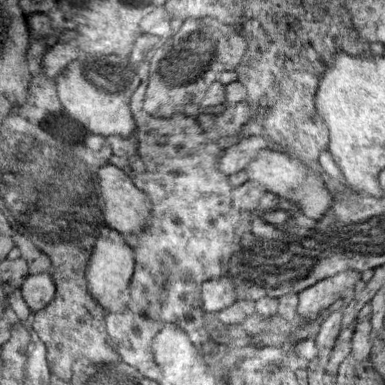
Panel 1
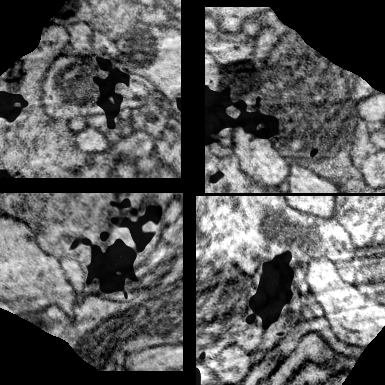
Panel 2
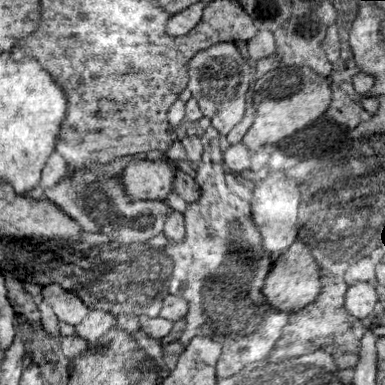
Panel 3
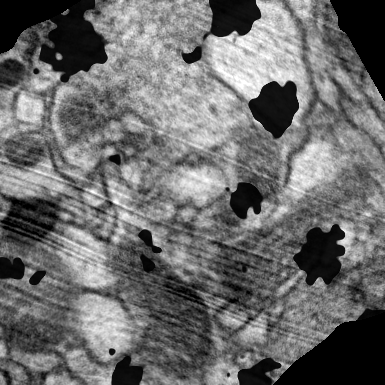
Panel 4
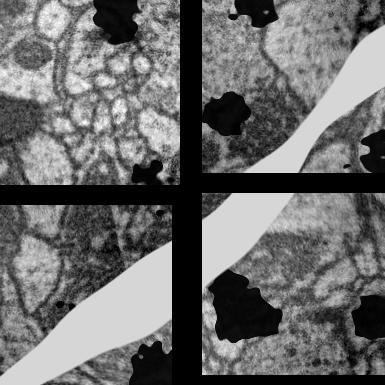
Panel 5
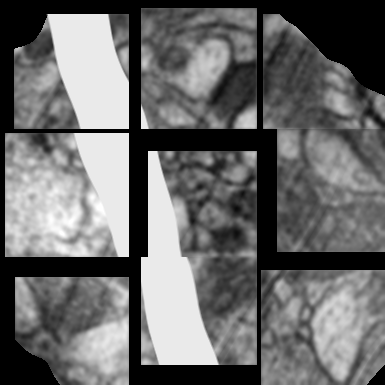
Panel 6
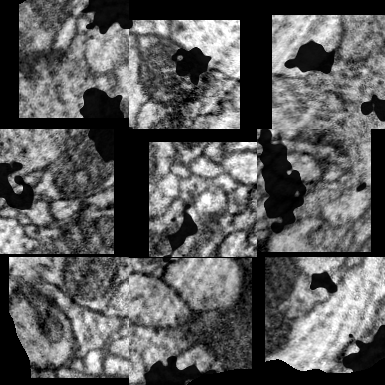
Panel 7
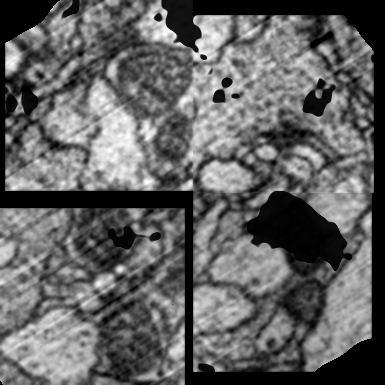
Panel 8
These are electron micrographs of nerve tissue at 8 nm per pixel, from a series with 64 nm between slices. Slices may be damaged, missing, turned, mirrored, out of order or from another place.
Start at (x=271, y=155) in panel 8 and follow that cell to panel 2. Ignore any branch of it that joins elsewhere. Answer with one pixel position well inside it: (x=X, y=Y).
(x=91, y=139)

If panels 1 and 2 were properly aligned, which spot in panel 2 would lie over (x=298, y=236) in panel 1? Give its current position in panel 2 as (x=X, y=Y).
(x=145, y=302)

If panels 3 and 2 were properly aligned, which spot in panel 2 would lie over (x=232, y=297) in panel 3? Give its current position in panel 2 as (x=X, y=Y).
(x=287, y=223)

